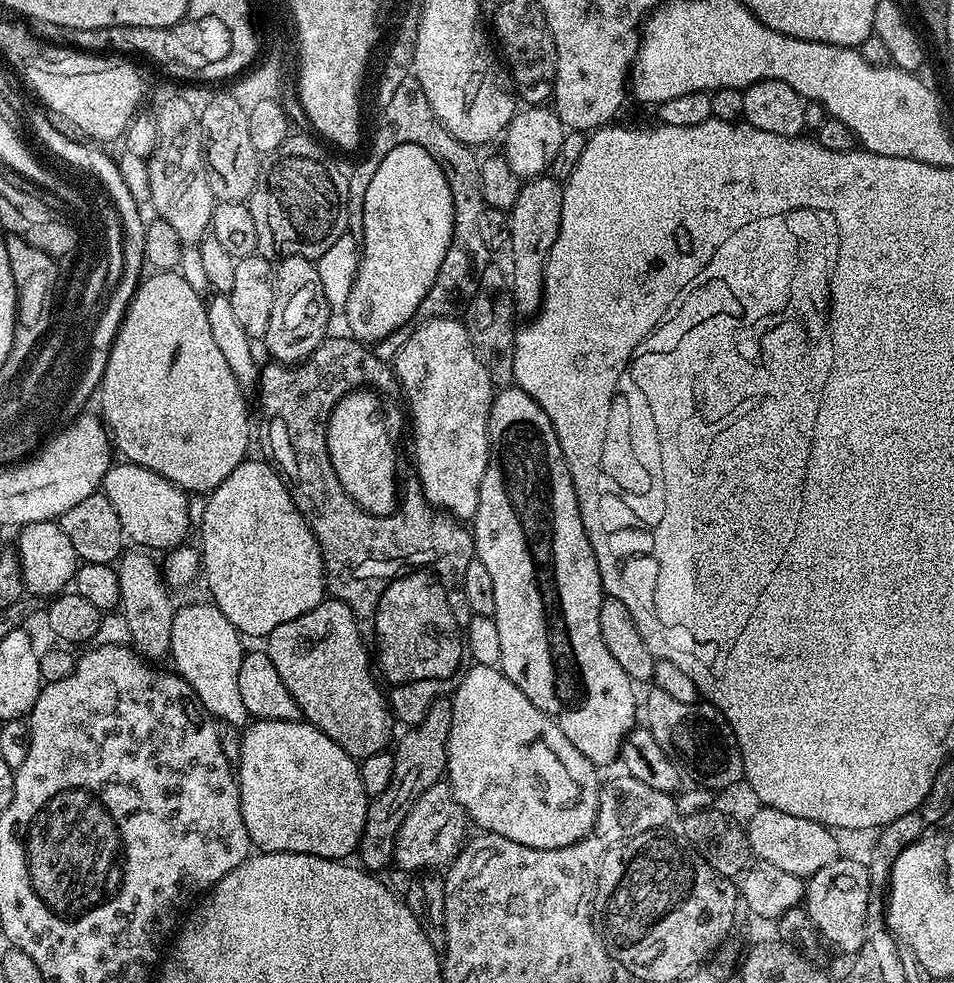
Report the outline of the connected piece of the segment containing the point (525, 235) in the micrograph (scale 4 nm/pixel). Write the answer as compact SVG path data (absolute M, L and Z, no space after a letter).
M545 174L528 178L521 183L518 198L507 213L508 243L510 251L512 250L512 306L521 317L535 317L540 311L540 303L544 300L544 267L546 258L550 258L550 250L554 250L554 242L560 233L563 197L564 184L557 177Z

